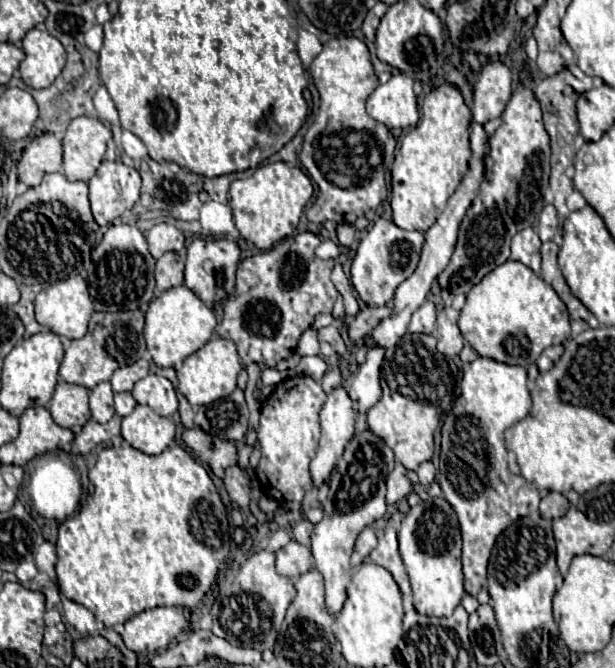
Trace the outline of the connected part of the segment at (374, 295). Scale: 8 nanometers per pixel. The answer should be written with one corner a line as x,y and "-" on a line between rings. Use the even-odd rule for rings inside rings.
379,218
371,230
361,238
353,266
351,266
351,282
359,294
359,298
367,306
385,306
393,300
397,286
407,280
417,268
419,254
423,246
421,232
409,232
397,228
393,222

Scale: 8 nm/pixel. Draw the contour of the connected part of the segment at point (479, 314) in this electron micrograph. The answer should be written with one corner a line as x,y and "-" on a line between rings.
507,260
471,288
461,310
459,330
463,338
479,352
479,356
529,368
541,350
551,344
555,334
557,344
563,344
571,336
571,320
563,300
549,284
545,284
525,264

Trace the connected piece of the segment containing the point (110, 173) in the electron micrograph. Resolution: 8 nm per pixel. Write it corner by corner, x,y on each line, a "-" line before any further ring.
119,160
101,162
97,174
89,180
89,202
95,222
105,226
125,210
131,210
139,200
139,188
141,176
135,168

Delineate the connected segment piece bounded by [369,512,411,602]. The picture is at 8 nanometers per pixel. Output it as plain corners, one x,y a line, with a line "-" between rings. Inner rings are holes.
397,512
391,520
389,520
389,526
383,530
379,542
377,542
377,548
371,552
371,560
383,568
387,568
401,594
403,594
403,600
409,602
411,600
411,586
409,586
409,578
407,578
407,572
405,572
405,566
403,566
403,560
399,556
399,550
397,550
397,528
399,528
399,522
401,522
401,512

